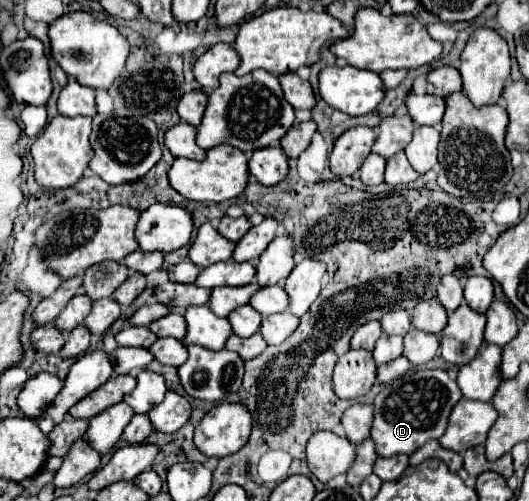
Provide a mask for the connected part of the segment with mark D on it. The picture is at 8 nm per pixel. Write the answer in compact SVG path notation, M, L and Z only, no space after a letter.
M410 369L404 377L388 383L374 399L374 425L372 425L372 439L376 443L376 453L380 457L392 457L396 453L412 455L418 447L422 447L428 439L438 439L448 425L448 415L452 407L460 401L462 391L458 389L456 381L444 369Z

